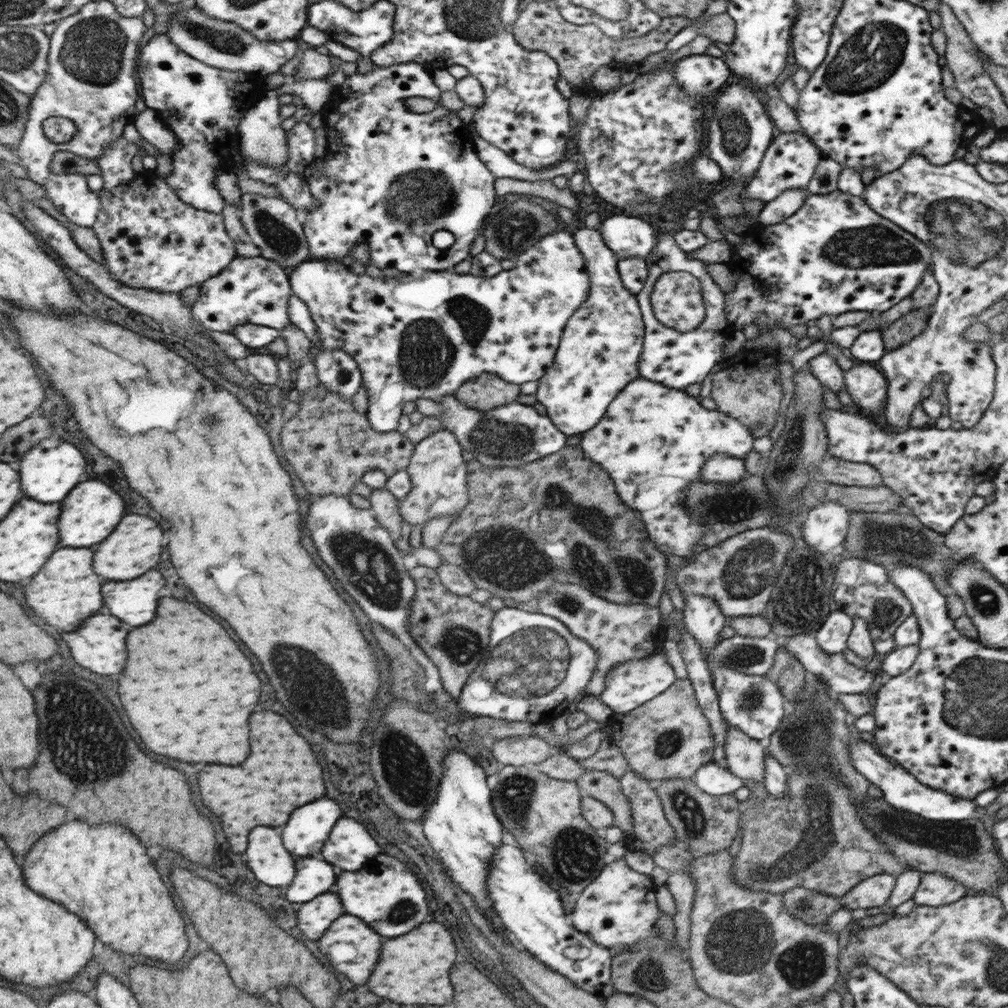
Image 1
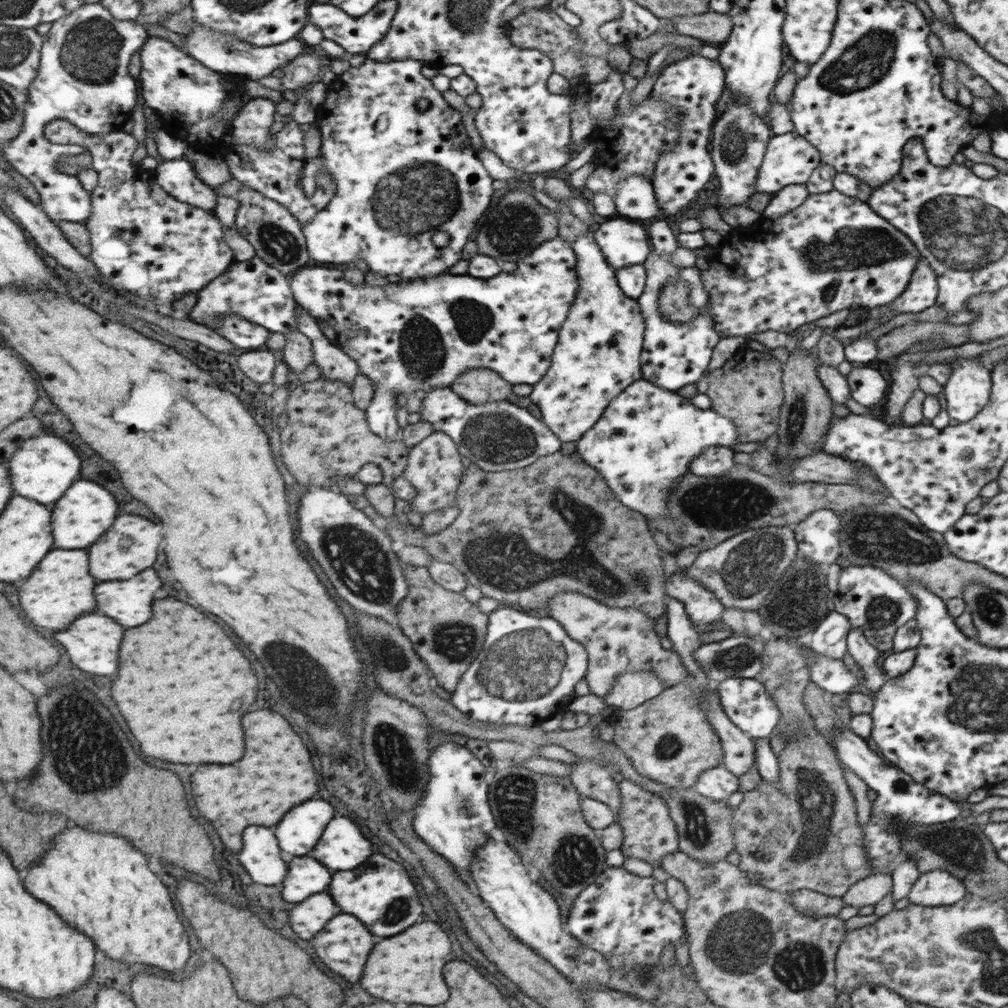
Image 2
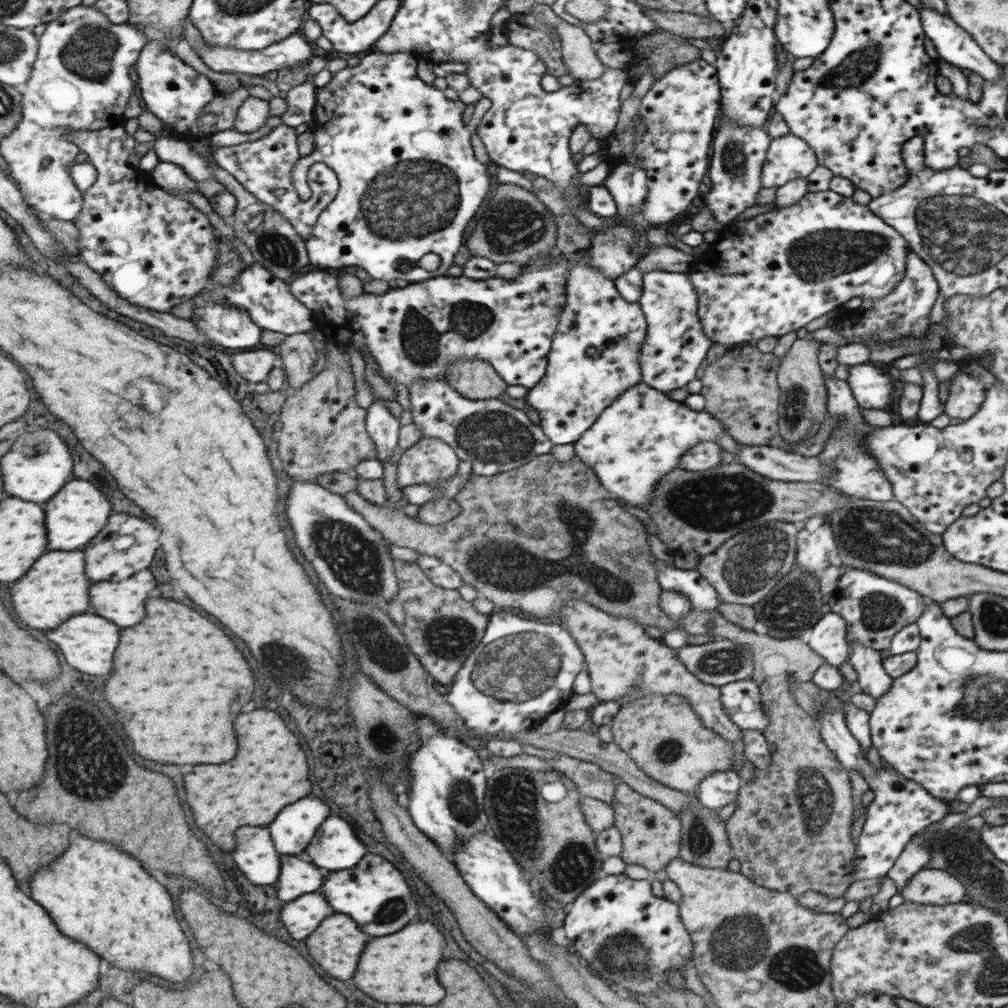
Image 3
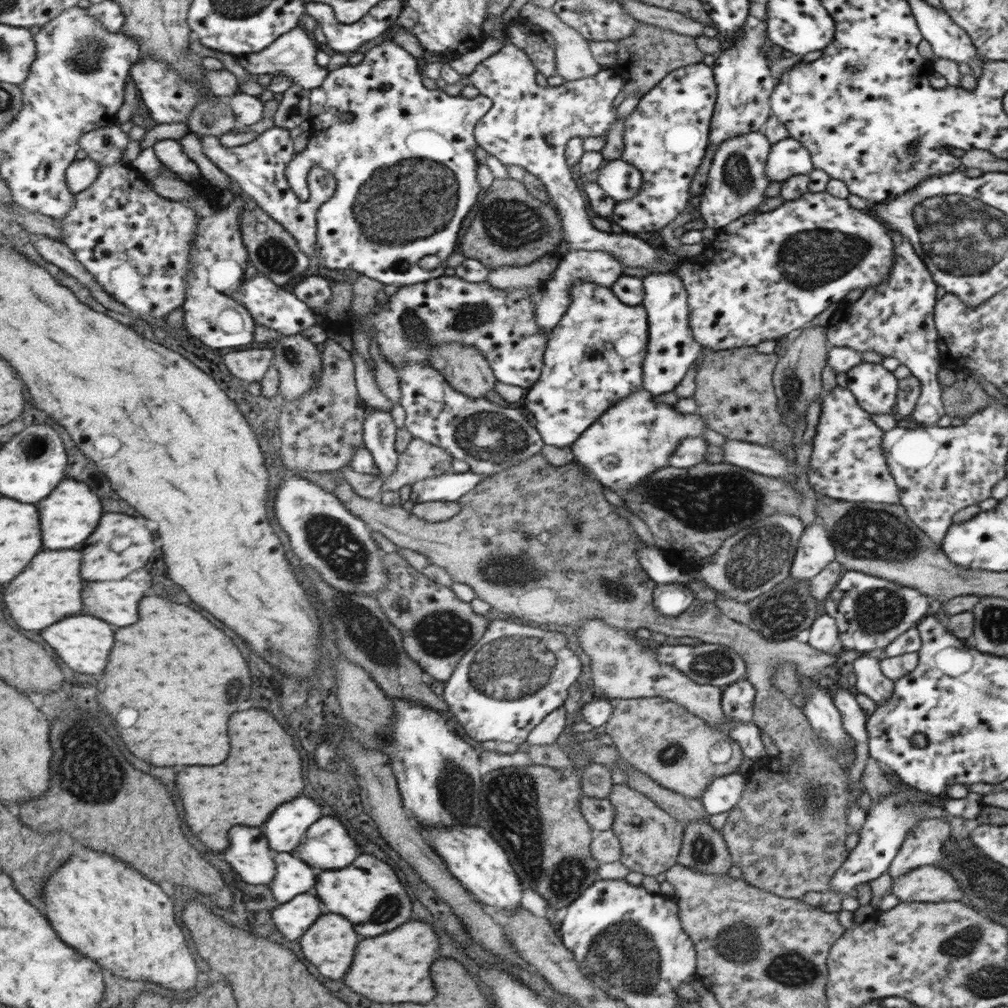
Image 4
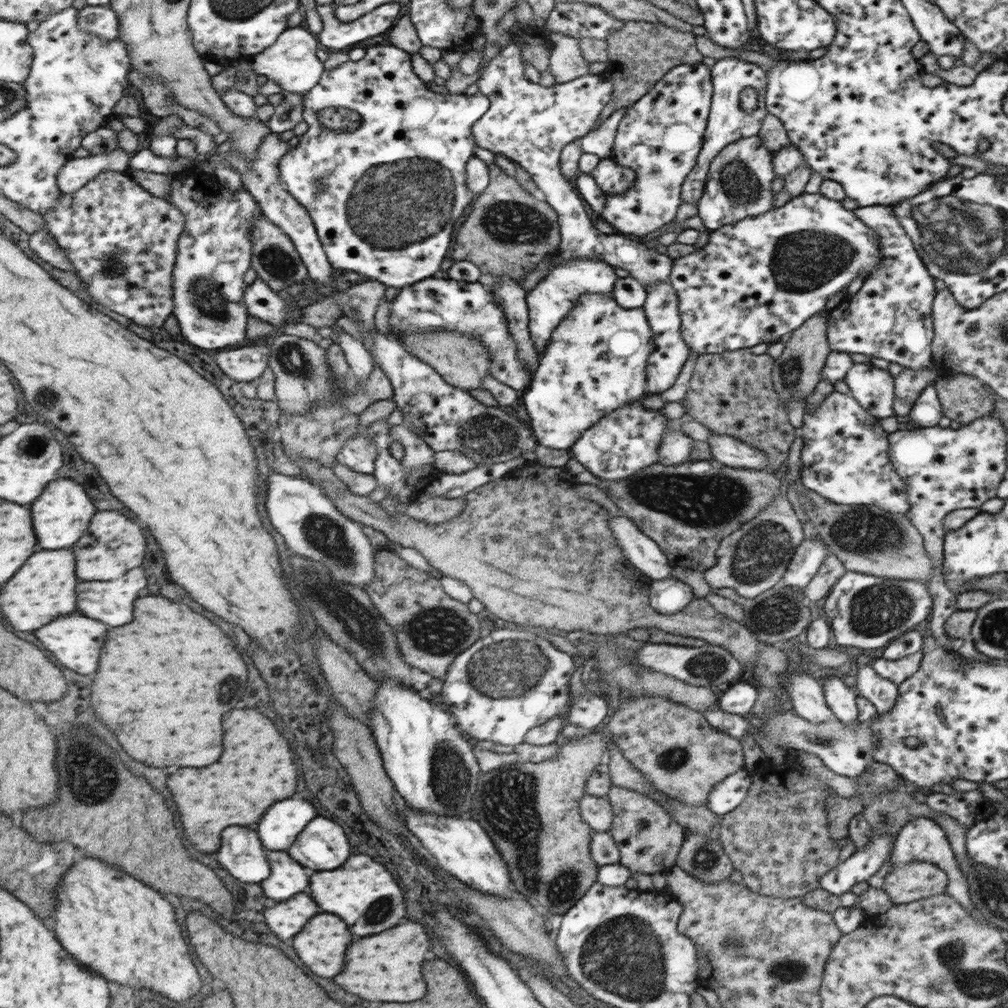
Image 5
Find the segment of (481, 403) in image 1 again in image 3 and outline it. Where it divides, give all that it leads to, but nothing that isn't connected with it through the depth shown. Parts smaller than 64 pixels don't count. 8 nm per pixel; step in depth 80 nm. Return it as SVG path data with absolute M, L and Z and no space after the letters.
M462 359L448 362L444 370L446 383L469 400L495 399L508 384L481 359Z

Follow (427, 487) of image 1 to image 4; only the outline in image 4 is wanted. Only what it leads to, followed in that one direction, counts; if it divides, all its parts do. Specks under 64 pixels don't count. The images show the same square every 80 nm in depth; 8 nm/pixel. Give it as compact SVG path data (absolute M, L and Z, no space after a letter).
M411 437L399 456L399 464L391 475L383 479L380 490L393 492L404 484L411 485L424 478L451 473L451 459L451 453L443 447Z

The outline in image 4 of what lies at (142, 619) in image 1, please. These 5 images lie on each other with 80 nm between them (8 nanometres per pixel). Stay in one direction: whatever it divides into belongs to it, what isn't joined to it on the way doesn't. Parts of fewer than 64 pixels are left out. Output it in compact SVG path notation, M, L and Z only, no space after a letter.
M137 570L117 582L89 582L85 586L85 610L115 626L139 622L139 602L153 586L149 570Z

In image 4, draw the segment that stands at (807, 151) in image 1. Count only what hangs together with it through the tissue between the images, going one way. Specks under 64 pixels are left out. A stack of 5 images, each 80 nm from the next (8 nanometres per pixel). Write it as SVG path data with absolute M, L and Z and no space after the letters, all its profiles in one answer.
M789 136L775 143L768 154L766 171L769 182L783 183L791 176L807 175L812 169L807 148Z

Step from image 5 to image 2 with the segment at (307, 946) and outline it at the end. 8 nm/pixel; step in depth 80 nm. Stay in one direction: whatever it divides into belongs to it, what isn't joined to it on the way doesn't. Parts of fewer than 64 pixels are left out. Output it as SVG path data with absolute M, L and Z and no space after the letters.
M341 914L333 918L333 922L329 922L329 926L325 928L325 934L317 934L317 938L313 940L313 946L317 956L326 966L329 966L330 970L345 976L349 982L357 982L363 970L363 962L377 940L379 938L371 936L357 918L353 918L351 914Z

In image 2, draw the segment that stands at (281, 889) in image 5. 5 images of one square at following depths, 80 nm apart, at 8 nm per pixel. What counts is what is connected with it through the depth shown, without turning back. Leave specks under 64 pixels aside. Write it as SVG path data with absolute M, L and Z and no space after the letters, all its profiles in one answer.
M293 858L283 882L283 898L287 902L303 902L313 894L327 890L331 880L331 870L315 858Z

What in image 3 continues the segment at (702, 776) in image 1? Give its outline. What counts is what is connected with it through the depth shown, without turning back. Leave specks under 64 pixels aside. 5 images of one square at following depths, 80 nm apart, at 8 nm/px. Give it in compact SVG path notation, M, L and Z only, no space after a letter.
M732 770L712 773L701 779L694 795L705 808L718 812L725 804L736 800L742 785L743 781Z

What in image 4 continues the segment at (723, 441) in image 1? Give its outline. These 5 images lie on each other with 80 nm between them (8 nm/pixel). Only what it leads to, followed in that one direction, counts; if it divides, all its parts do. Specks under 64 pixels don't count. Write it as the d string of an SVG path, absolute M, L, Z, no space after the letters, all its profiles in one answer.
M643 388L637 392L632 392L629 396L616 402L611 408L607 408L593 424L572 442L573 446L570 446L574 454L574 460L589 469L590 473L602 485L605 485L617 494L619 491L622 493L631 491L641 481L646 481L657 469L665 468L669 465L669 458L675 453L676 446L685 437L699 437L701 432L709 429L708 424L705 424L705 420L700 418L699 414L677 413L673 409L673 405L658 403L654 400L654 397L656 395Z

